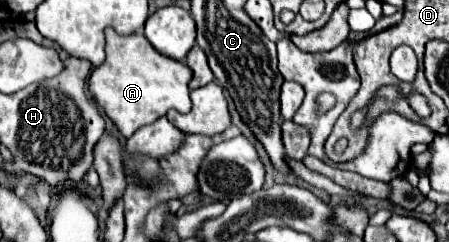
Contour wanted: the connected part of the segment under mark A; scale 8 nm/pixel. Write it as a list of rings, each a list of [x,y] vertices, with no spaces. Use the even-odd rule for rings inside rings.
[[[112,28],[106,30],[106,62],[94,68],[88,90],[92,100],[104,108],[106,116],[116,124],[124,138],[130,138],[138,128],[158,120],[168,110],[178,110],[182,114],[190,112],[190,70],[184,62],[158,56],[144,34],[136,32],[130,36],[118,36]],[[152,112],[156,116],[152,116]]]

